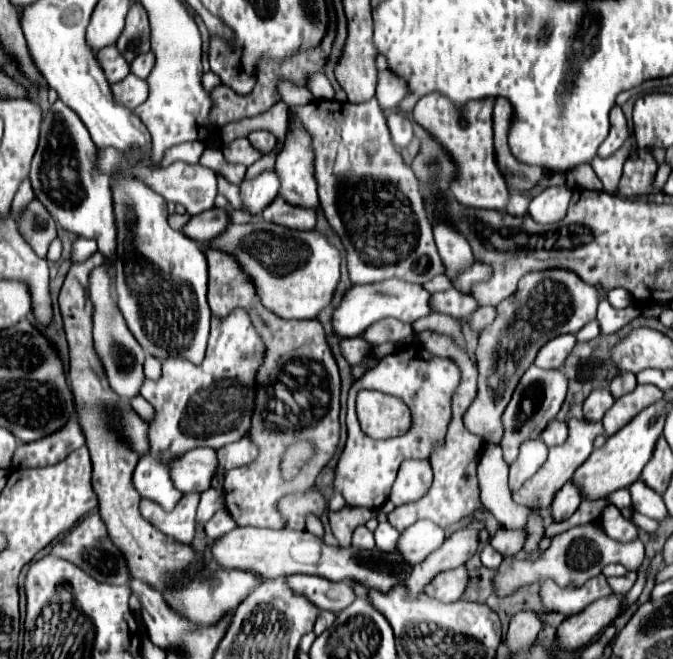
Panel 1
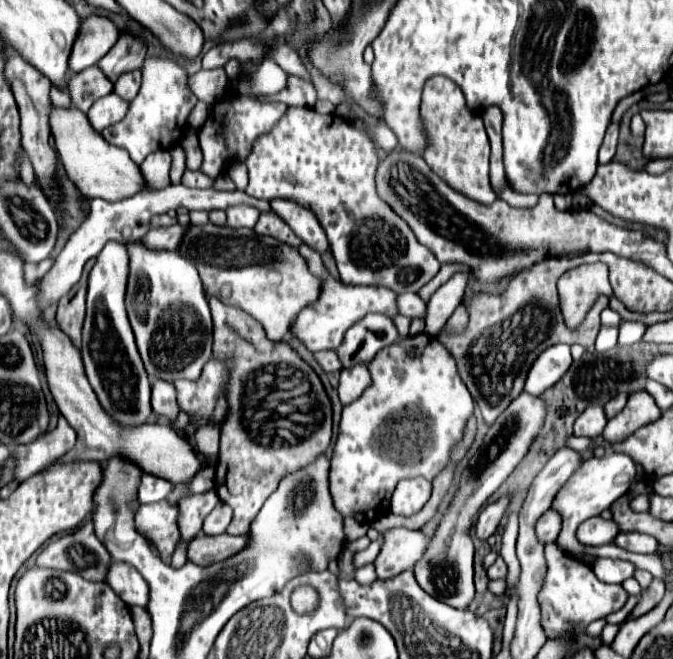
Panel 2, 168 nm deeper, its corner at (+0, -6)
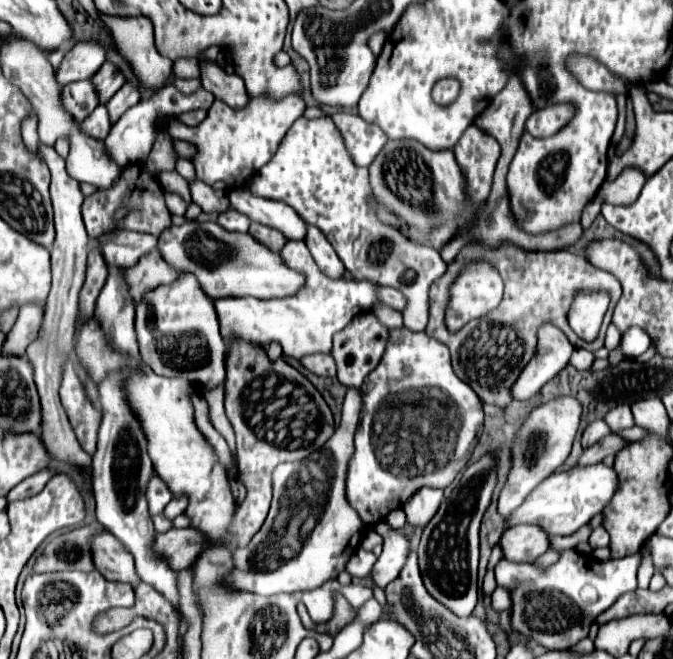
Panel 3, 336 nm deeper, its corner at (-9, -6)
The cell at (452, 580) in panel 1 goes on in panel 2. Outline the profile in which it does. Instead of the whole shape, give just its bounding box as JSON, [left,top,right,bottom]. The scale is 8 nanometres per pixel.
[415,393,545,609]

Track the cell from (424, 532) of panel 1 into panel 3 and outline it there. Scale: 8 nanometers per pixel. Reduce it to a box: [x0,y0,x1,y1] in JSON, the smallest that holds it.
[370,521,410,589]

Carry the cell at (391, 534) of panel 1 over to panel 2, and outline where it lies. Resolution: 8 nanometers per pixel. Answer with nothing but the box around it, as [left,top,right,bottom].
[353,539,381,569]

